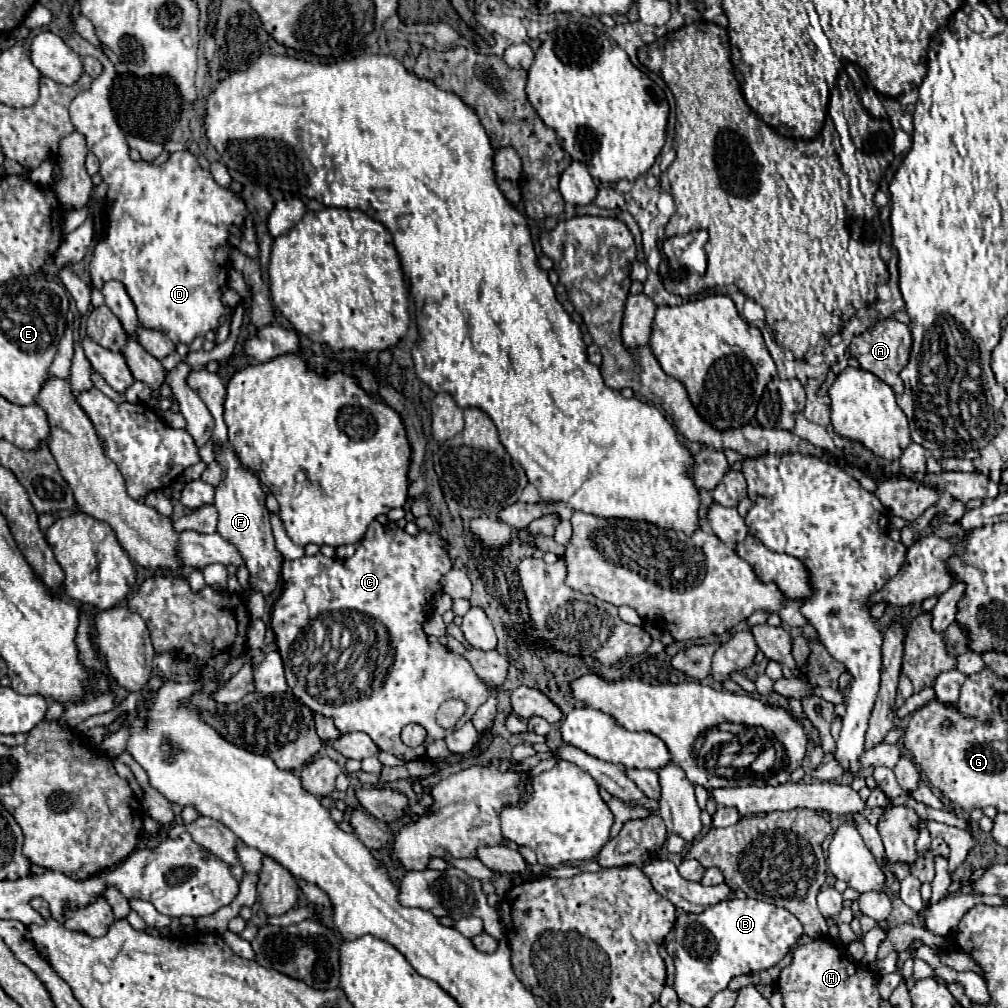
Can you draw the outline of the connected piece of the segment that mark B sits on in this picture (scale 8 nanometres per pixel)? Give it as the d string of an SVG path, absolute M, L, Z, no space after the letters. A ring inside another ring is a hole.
M756 898L722 900L702 914L682 912L666 938L666 950L674 956L678 998L690 1006L708 1006L734 976L756 974L776 966L804 936L800 920L788 910Z

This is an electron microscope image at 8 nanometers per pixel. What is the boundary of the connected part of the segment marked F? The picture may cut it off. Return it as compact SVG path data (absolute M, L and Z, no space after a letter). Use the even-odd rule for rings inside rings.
M218 446L216 460L220 460L220 464L222 464L222 482L216 486L216 500L214 500L214 506L218 508L218 534L238 548L248 572L250 572L248 588L244 592L246 594L260 592L260 594L268 596L278 586L284 558L276 550L276 542L272 536L270 512L264 504L266 494L260 488L260 480L258 480L256 472L244 468L230 448Z

